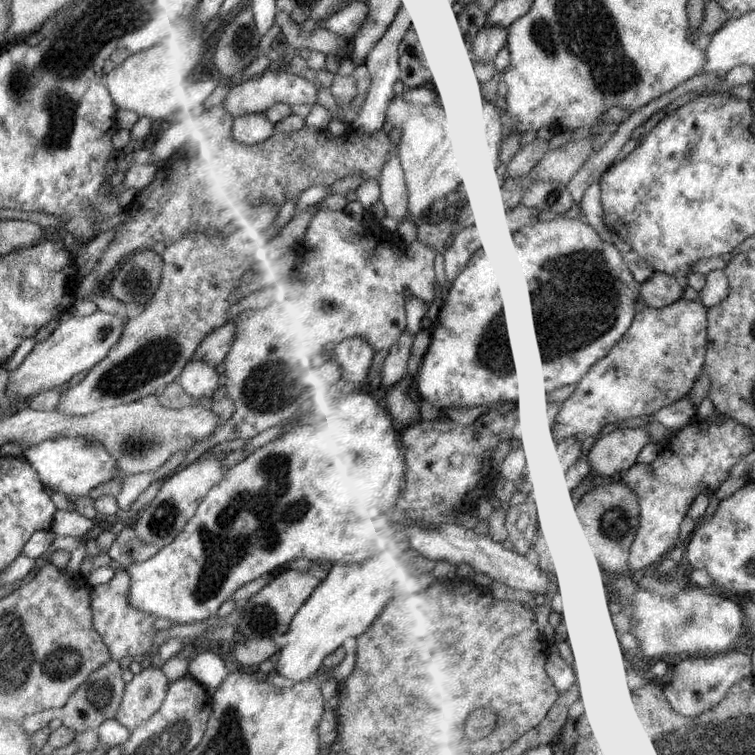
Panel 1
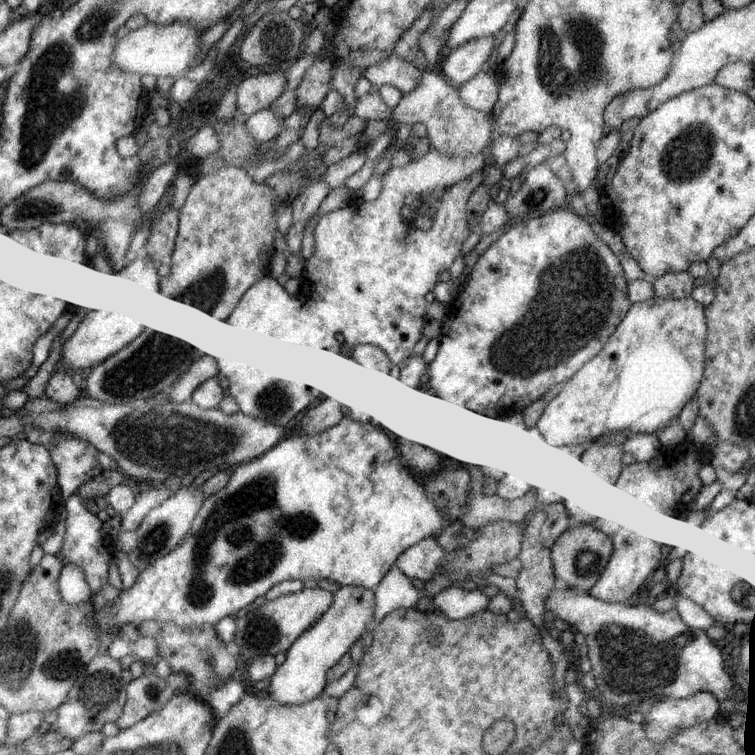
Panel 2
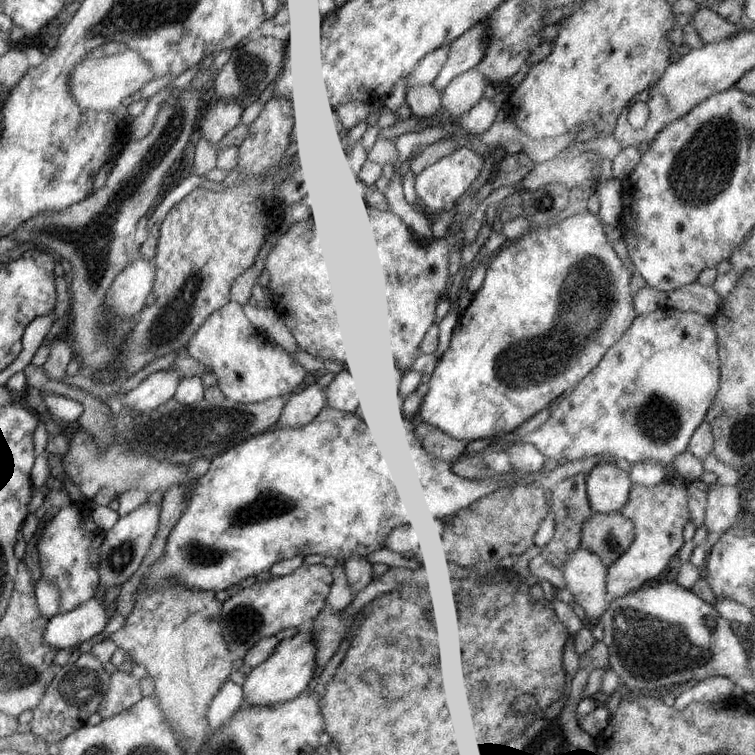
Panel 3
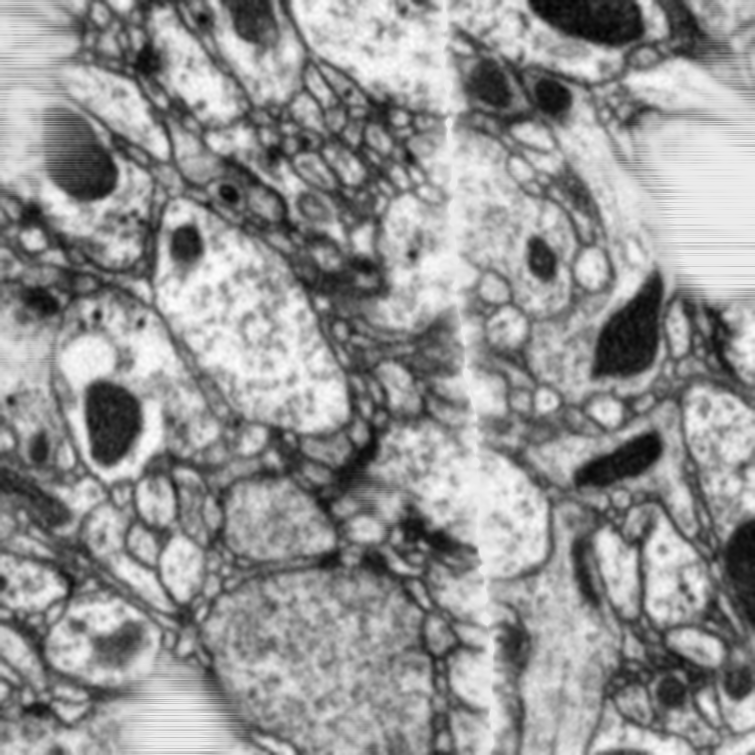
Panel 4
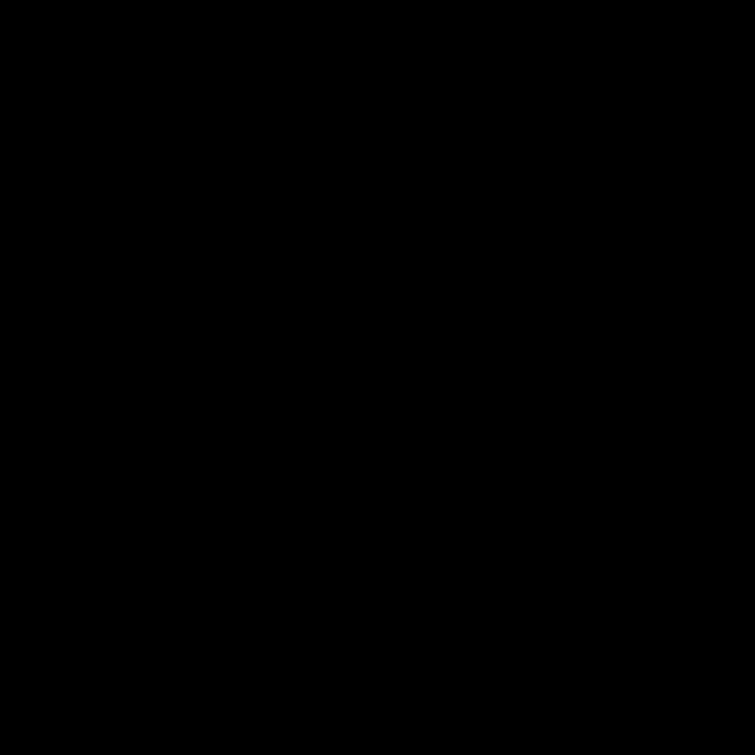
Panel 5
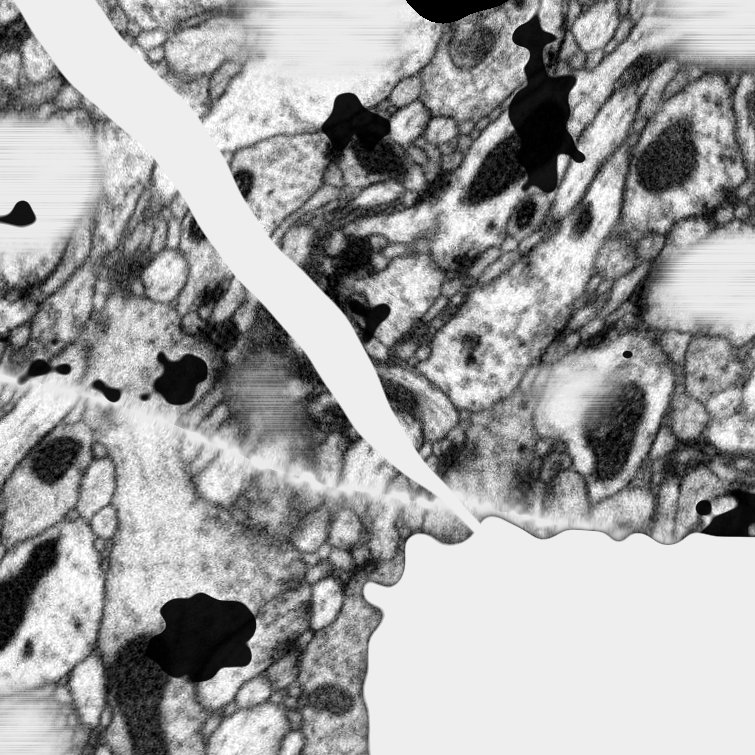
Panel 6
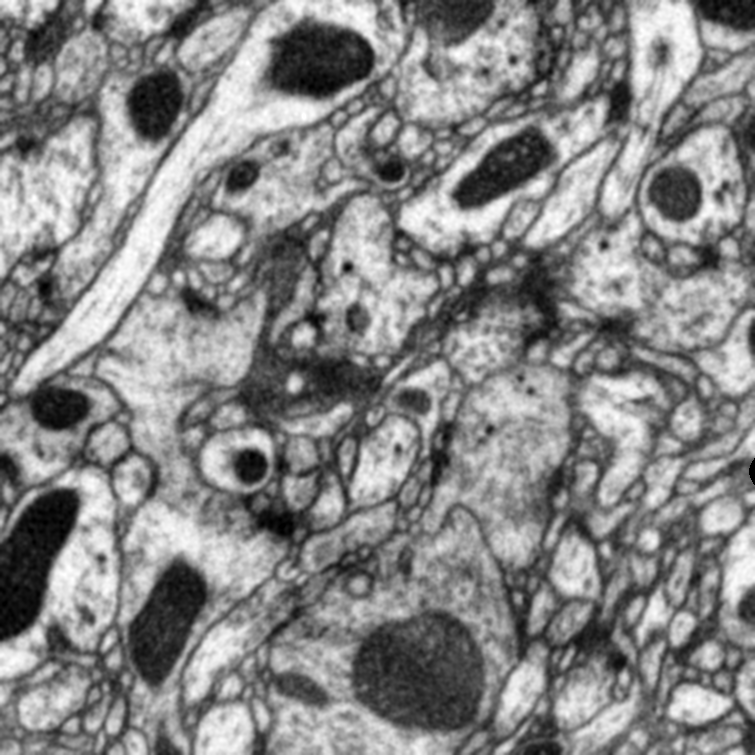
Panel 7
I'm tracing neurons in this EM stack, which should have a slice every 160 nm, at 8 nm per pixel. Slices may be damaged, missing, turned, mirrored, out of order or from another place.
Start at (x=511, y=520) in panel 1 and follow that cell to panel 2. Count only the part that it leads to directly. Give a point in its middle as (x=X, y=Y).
(x=535, y=582)

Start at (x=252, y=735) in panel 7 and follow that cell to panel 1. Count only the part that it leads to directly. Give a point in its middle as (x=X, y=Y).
(x=344, y=607)

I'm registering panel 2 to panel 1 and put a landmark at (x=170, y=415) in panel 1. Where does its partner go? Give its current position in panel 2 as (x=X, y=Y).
(x=179, y=416)

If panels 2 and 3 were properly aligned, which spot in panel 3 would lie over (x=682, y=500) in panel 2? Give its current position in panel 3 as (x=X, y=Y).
(x=692, y=507)

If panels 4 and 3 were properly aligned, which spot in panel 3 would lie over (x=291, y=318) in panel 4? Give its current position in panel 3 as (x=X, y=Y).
(x=473, y=336)

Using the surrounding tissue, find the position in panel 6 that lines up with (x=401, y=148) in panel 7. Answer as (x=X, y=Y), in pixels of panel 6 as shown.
(x=414, y=150)

